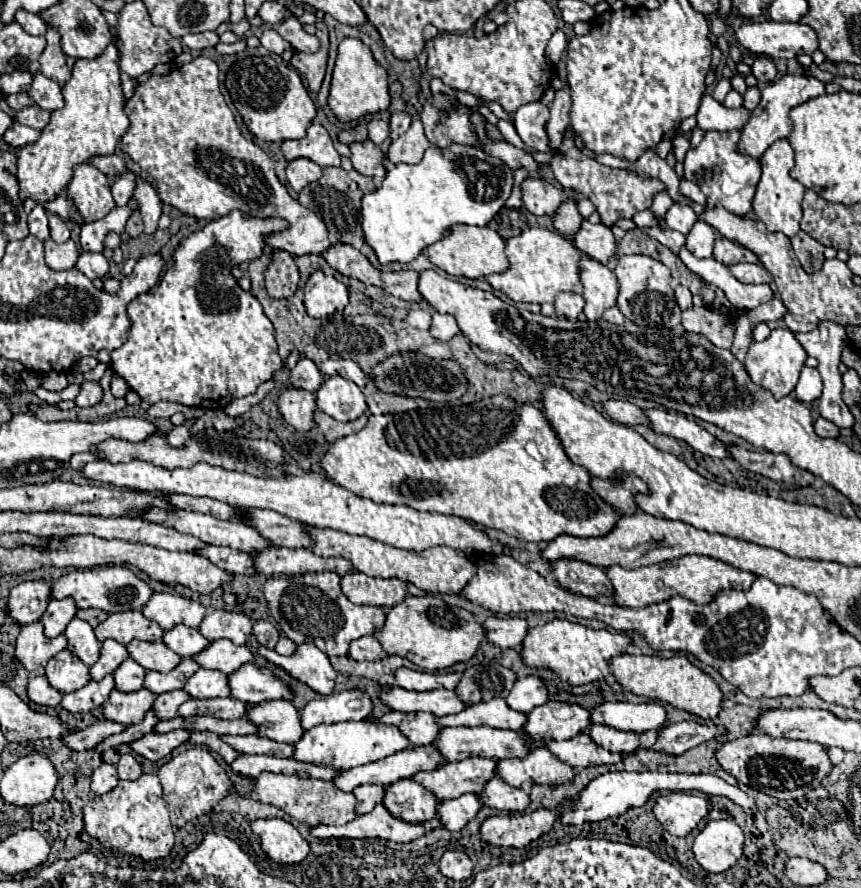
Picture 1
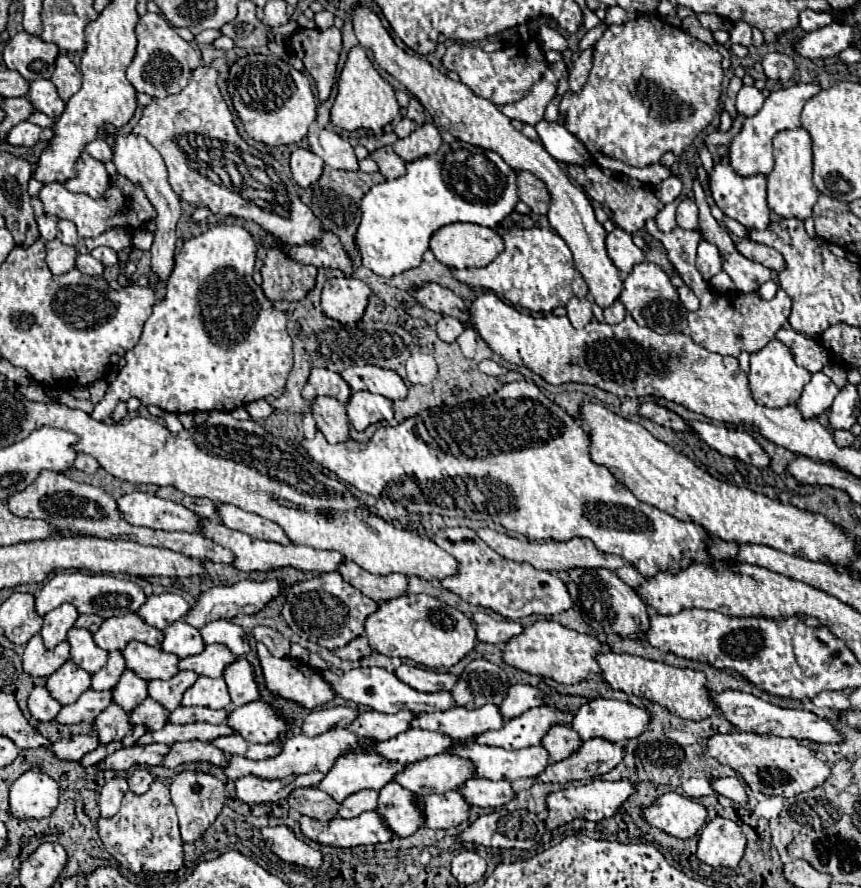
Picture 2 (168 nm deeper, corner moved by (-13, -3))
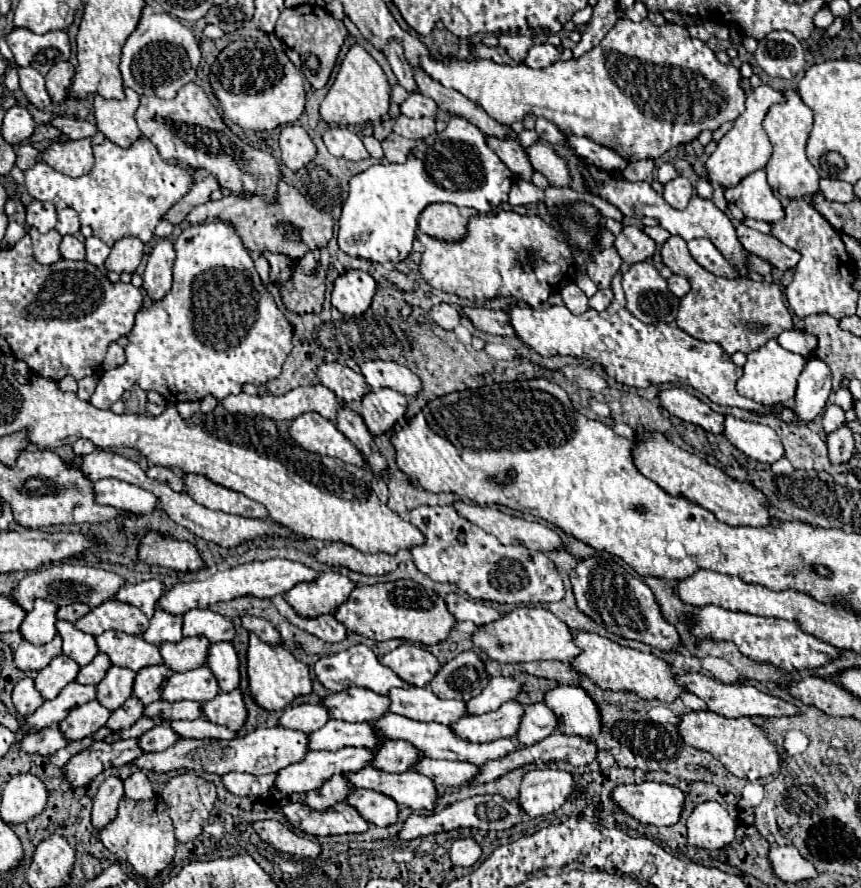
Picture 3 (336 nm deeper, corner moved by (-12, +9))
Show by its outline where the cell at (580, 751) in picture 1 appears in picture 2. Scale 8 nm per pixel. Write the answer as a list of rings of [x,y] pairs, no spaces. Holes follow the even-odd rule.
[[[554,726],[544,736],[542,746],[548,750],[552,762],[562,762],[562,758],[570,758],[570,754],[582,746],[582,738],[578,738],[578,732],[568,726]]]

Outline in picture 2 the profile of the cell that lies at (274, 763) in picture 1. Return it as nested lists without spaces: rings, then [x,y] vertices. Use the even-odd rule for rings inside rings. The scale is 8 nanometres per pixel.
[[[310,772],[310,774],[290,774],[290,778],[254,778],[254,774],[246,774],[246,778],[236,780],[236,796],[246,804],[264,804],[286,798],[294,788],[300,786],[316,786],[326,774]]]

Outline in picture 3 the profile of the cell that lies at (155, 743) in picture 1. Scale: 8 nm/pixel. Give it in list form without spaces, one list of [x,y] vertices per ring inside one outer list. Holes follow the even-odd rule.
[[[135,738],[129,740],[115,740],[115,742],[93,742],[89,748],[81,750],[81,754],[75,754],[69,758],[69,762],[61,768],[65,774],[65,782],[71,786],[87,786],[101,770],[109,766],[125,766],[127,762],[141,756],[143,750],[139,748]]]

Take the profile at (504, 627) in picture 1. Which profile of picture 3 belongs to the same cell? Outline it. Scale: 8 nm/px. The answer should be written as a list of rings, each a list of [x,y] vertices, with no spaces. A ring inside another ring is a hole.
[[[449,592],[445,596],[445,604],[449,608],[449,612],[457,618],[457,620],[471,620],[477,626],[489,624],[493,620],[499,618],[499,612],[479,600],[469,600],[463,596],[457,596],[453,592]]]

